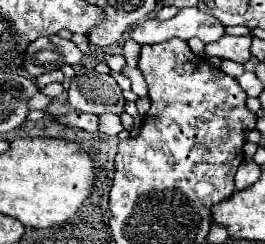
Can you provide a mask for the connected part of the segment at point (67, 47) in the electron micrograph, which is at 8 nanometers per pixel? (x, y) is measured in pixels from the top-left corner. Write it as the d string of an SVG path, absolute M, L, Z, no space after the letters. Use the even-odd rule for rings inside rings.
M51 35L29 43L29 47L25 49L21 69L29 77L39 77L41 73L55 71L61 65L77 65L81 63L81 59L83 59L83 53L73 41Z

